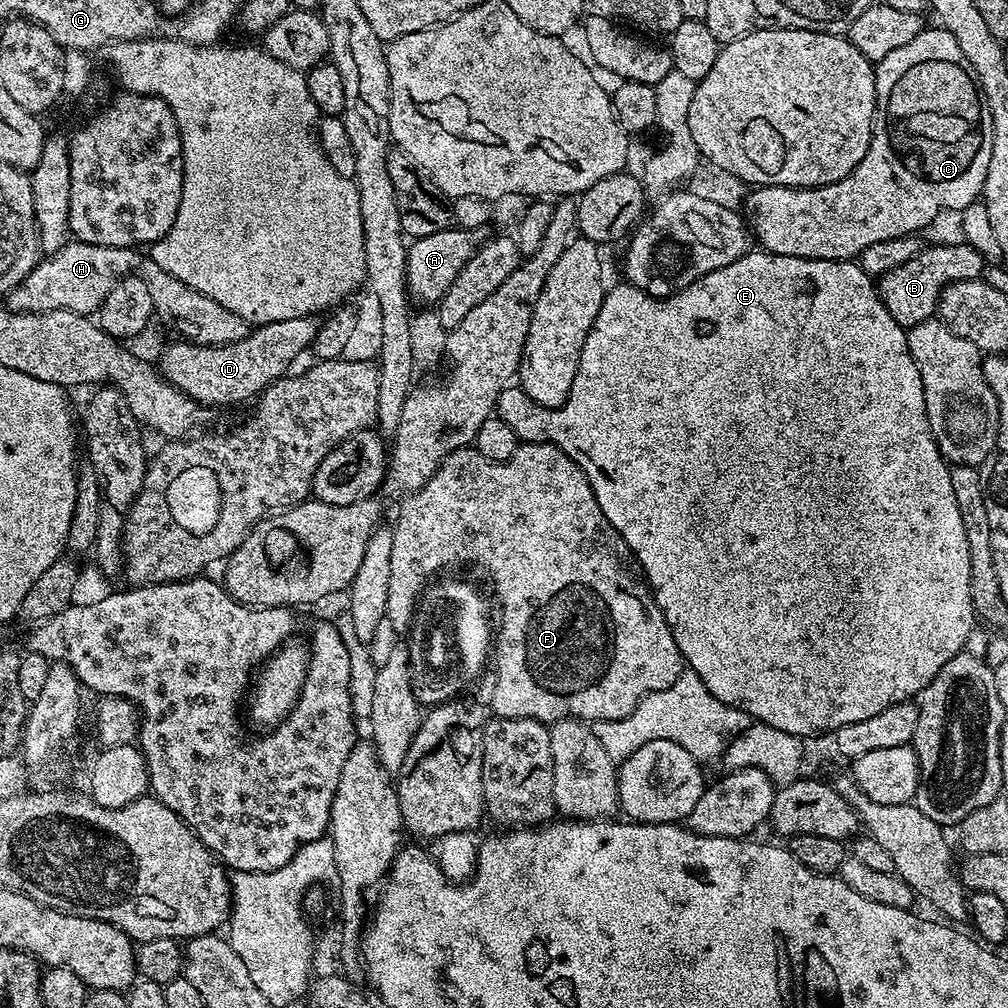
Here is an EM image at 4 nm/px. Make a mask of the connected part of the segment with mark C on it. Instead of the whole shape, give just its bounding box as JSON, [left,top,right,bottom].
[743,26,994,261]

